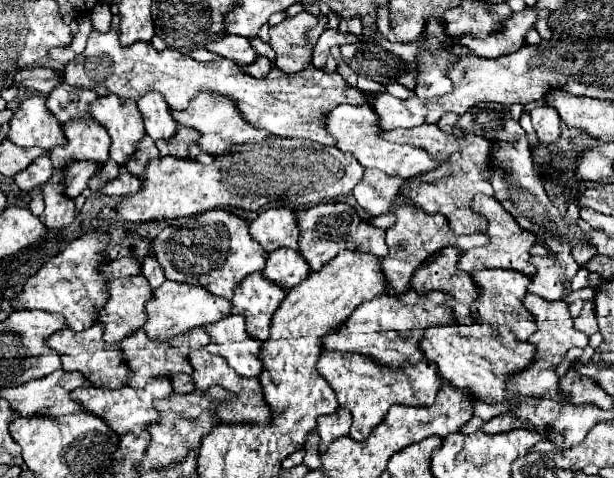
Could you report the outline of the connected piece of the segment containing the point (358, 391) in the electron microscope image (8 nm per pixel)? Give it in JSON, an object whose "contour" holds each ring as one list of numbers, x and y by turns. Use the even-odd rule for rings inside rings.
{"contour":[[323,352,321,358,317,360,317,372,335,390,339,404,349,408,353,416,349,438,357,442,369,436,369,432,385,418,389,406,393,404,427,406,435,400,437,390,443,384,435,364,429,360,421,360,401,370,393,370,385,364,379,364,377,360,371,360,363,354,353,354,353,352]]}

